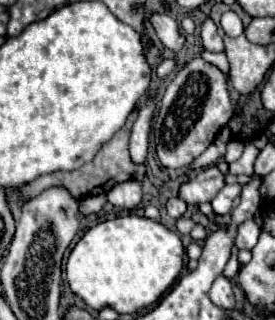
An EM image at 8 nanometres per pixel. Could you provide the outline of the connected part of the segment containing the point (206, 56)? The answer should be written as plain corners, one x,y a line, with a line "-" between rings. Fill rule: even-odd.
202,51
202,59
204,59
204,61
208,61
210,65
218,67
218,69
226,75
226,79
229,78
229,63
224,52
210,53
210,51

